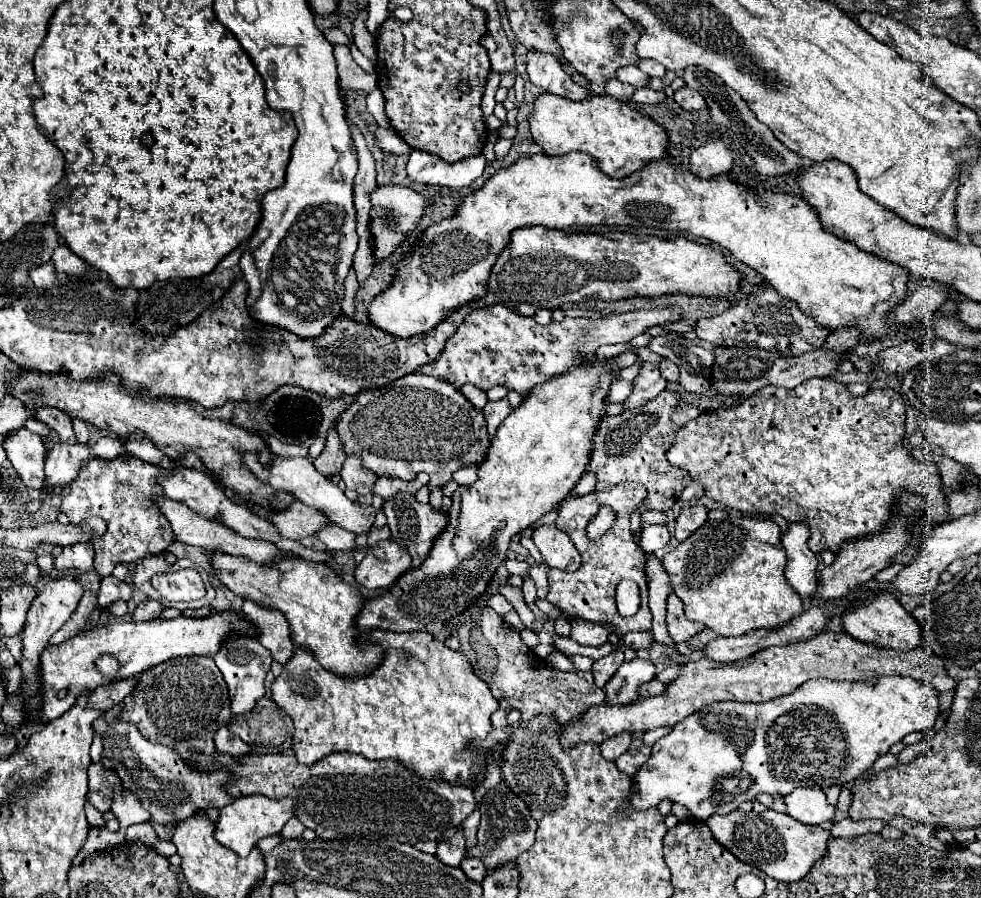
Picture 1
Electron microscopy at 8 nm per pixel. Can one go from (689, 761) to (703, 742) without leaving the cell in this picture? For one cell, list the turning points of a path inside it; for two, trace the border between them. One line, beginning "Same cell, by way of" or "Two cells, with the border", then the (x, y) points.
Same cell, by way of (699, 752)

